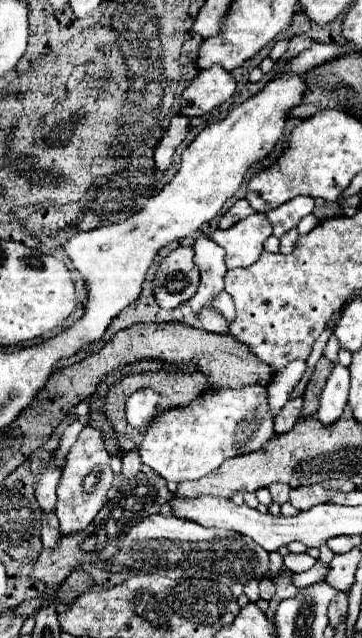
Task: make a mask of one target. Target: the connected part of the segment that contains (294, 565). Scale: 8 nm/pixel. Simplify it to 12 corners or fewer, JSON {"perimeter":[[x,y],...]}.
{"perimeter":[[306,553],[286,555],[284,565],[292,573],[308,571],[316,559]]}

